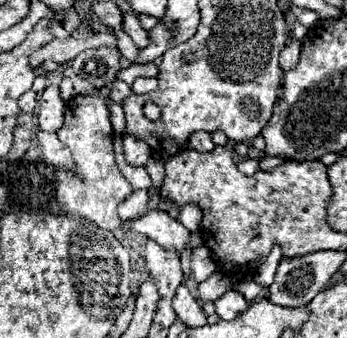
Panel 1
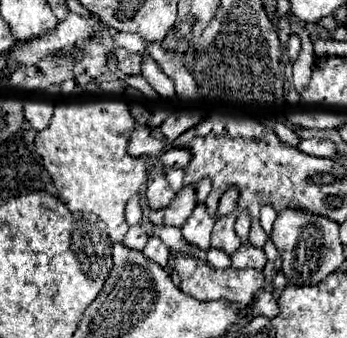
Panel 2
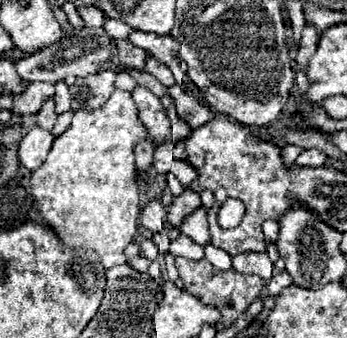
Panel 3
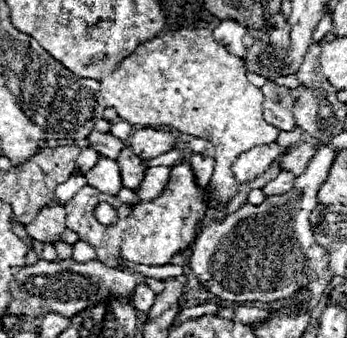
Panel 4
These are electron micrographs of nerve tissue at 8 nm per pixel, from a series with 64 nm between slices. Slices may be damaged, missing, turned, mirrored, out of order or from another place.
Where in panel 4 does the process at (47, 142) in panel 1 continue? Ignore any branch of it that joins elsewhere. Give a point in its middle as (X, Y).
(234, 38)

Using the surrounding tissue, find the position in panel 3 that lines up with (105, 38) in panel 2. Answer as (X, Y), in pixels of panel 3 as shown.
(104, 28)

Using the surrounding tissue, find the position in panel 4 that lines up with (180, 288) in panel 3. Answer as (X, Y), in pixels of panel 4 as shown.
(43, 149)

